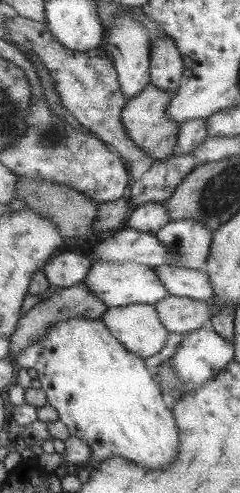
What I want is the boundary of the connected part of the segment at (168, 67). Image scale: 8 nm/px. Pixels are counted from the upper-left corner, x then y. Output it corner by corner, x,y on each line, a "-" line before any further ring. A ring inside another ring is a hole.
161,36
151,50
151,83
166,92
178,91
185,68
182,56
171,36

